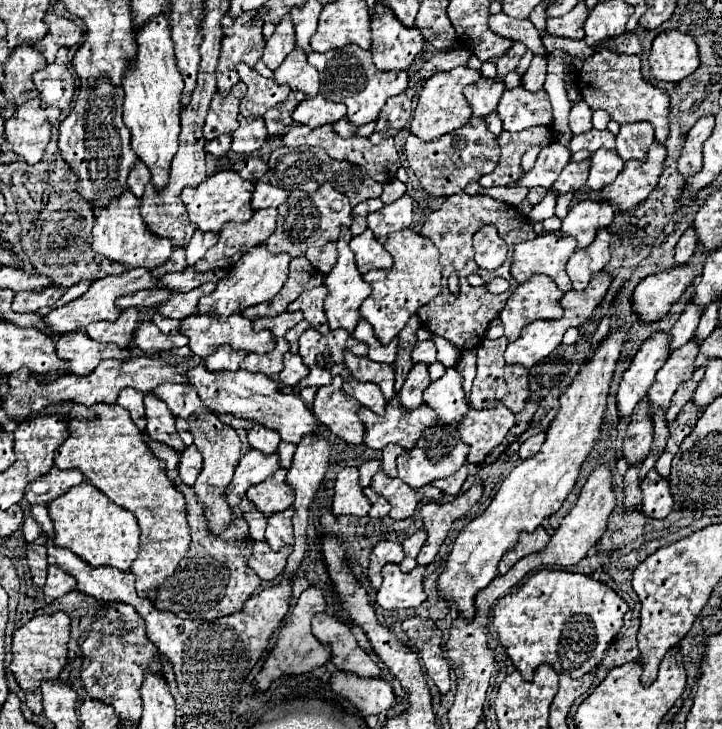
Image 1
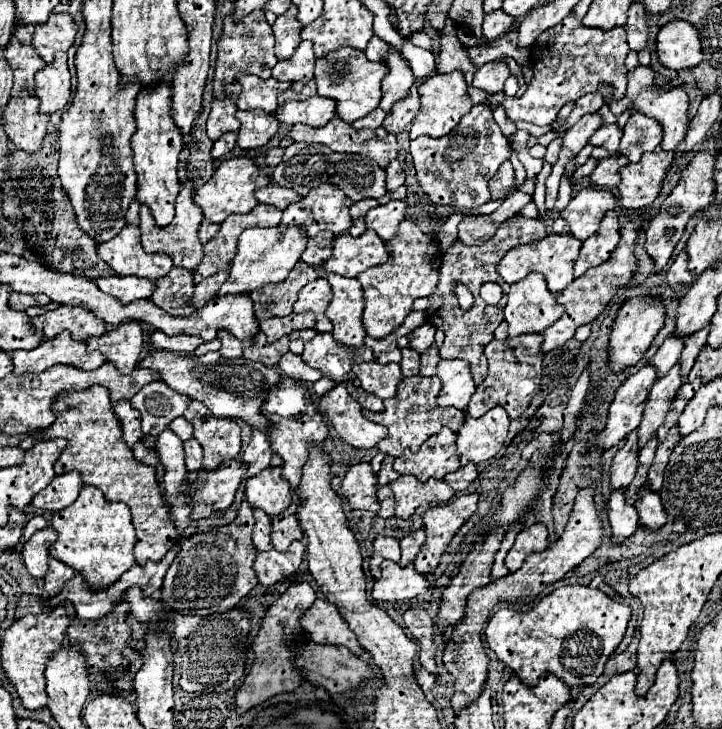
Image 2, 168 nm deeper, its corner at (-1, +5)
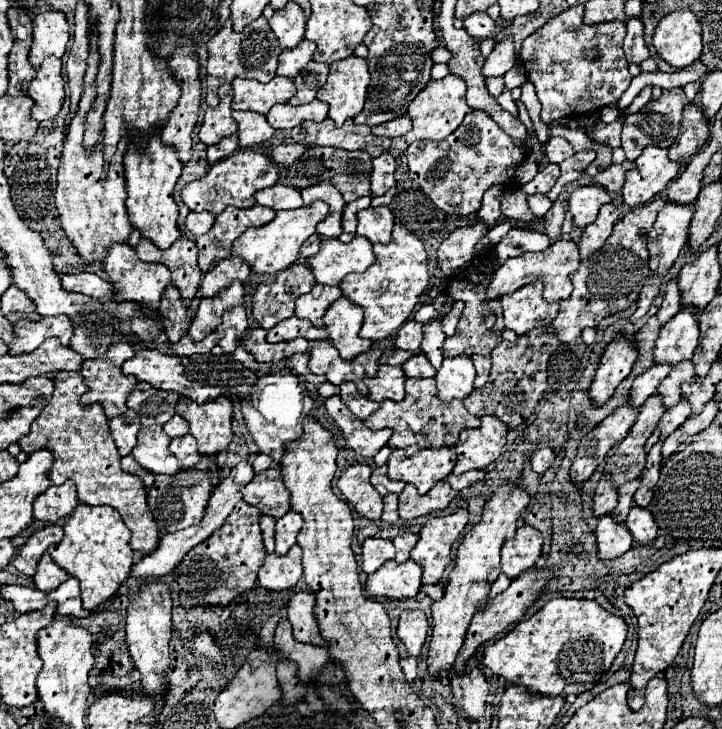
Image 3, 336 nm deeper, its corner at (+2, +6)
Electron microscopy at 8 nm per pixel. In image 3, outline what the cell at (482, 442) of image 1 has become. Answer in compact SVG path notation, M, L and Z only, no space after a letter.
M482 417L482 425L478 429L464 429L458 445L454 447L458 461L452 473L460 475L464 471L484 469L494 463L506 445L506 433L508 427L496 417Z

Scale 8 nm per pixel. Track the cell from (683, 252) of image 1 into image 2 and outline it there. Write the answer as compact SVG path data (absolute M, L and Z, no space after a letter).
M679 252L675 256L675 260L673 260L673 264L671 264L669 272L667 272L667 280L669 280L669 284L675 290L681 288L679 284L691 284L691 282L695 282L695 276L687 268L687 252Z

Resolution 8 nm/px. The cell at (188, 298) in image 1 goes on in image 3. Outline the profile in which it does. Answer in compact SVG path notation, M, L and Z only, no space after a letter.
M232 255L224 261L220 261L212 271L208 271L200 285L200 297L214 297L220 289L224 289L232 279L244 281L250 275L248 265L244 265L244 259Z

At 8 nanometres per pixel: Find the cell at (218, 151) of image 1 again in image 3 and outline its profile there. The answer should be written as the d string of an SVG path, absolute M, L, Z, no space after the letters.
M230 135L230 137L224 137L218 145L212 145L208 147L208 161L210 163L216 163L220 159L226 159L230 157L234 151L238 151L238 135Z

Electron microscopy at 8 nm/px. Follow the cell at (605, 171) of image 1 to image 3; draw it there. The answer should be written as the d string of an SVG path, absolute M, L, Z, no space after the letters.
M624 161L624 163L620 163L620 165L610 165L608 169L600 171L600 173L594 177L594 181L596 181L600 187L604 187L606 191L610 191L610 193L620 193L620 191L622 191L622 185L624 185L624 175L626 175L626 171L630 171L630 169L634 169L634 167L636 167L634 161Z

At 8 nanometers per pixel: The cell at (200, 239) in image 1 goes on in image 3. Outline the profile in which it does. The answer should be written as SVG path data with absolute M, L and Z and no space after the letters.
M200 211L200 213L188 213L186 217L186 229L194 235L194 237L200 237L204 233L208 233L208 229L214 225L214 215L208 213L208 211Z

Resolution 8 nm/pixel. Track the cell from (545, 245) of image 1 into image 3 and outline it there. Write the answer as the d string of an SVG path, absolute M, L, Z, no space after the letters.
M558 239L554 241L546 251L540 253L522 253L520 257L508 259L502 267L498 267L494 271L492 281L488 283L488 301L504 297L508 293L514 293L516 289L532 283L532 281L542 281L544 285L544 297L546 301L562 301L568 299L572 293L572 281L570 281L570 273L574 273L578 269L580 257L578 257L578 247L574 241L568 239Z

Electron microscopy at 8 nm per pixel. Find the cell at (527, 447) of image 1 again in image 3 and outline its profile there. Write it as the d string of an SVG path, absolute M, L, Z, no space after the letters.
M540 447L540 449L536 449L534 453L532 453L532 457L530 457L530 463L532 463L532 469L538 473L538 475L542 475L542 473L546 473L546 469L554 463L554 451L550 449L550 447Z

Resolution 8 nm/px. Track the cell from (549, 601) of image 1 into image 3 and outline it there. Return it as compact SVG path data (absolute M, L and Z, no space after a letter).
M550 599L534 617L518 623L510 633L484 649L482 663L508 683L524 685L530 693L548 697L580 695L602 681L626 641L626 623L610 615L596 601Z

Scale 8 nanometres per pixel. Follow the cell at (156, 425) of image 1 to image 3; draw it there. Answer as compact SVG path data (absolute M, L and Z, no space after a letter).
M240 501L236 509L230 513L224 527L220 527L210 539L196 545L186 553L182 563L176 567L178 577L176 585L180 587L180 603L182 607L226 607L230 605L238 595L252 589L260 571L260 565L264 561L264 543L260 533L260 509L248 505L246 501Z

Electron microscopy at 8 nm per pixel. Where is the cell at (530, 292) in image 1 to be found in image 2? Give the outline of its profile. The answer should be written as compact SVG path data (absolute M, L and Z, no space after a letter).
M531 272L527 278L513 284L507 294L505 320L509 324L509 338L527 332L543 332L561 314L563 308L547 290L547 282L539 272Z

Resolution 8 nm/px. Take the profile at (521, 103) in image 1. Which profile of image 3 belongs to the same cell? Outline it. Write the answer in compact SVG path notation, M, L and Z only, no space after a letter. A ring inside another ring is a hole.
M584 5L570 7L568 11L552 17L552 21L544 25L544 29L538 29L522 43L520 61L528 81L534 83L536 95L542 103L544 123L552 123L562 117L582 117L604 105L610 105L612 101L618 101L630 85L628 77L632 77L628 73L626 61L640 65L650 57L644 43L644 25L640 19L630 19L628 23L613 21L586 25L582 21L582 13ZM590 47L600 49L600 59L584 59L582 51Z

